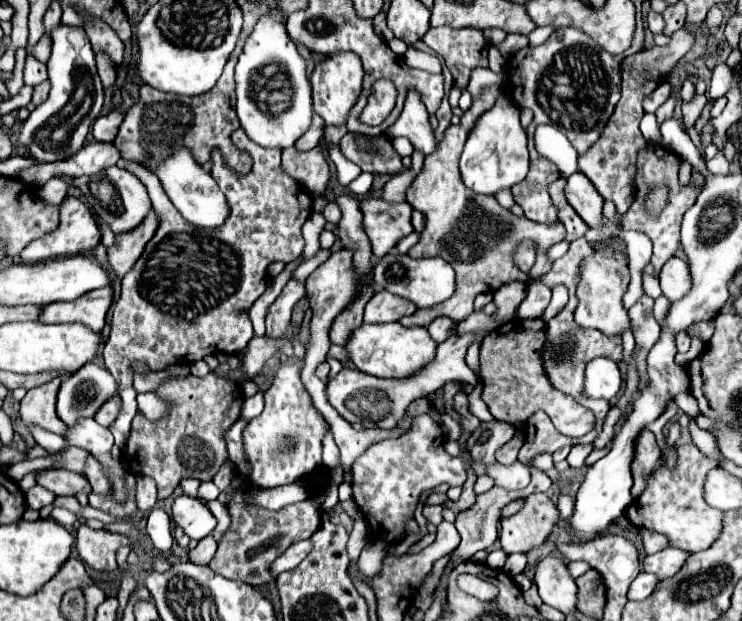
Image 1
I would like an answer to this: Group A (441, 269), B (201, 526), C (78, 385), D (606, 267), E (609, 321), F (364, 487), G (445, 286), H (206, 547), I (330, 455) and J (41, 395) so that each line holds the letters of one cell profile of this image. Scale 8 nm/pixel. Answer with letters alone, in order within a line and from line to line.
A G
B
C
D E
F
H
I
J

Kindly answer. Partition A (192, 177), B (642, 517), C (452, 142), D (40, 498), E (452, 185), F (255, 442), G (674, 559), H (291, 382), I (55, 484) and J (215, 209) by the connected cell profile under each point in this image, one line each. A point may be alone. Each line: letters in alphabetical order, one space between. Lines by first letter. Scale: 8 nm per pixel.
A J
B
C E
D
F H
G
I

